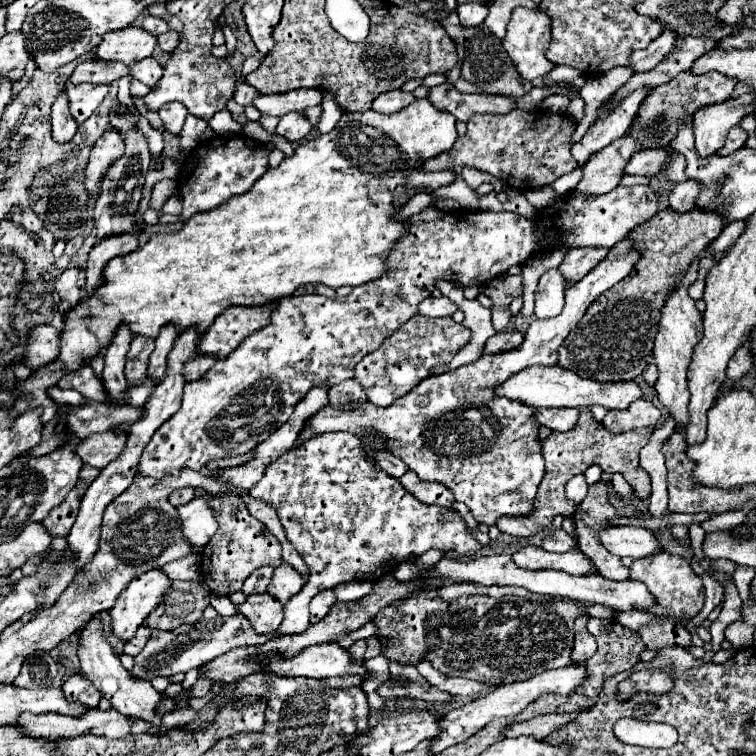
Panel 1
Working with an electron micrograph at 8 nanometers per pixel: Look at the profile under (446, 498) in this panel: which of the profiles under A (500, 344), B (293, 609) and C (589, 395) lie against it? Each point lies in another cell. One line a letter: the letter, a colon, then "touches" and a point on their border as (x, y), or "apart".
A: apart
B: touches (418, 499)
C: apart

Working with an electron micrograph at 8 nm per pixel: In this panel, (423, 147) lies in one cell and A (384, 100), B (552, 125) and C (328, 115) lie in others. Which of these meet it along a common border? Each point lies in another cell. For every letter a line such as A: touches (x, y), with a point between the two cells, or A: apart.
A: touches (395, 111)
B: touches (437, 155)
C: touches (334, 125)

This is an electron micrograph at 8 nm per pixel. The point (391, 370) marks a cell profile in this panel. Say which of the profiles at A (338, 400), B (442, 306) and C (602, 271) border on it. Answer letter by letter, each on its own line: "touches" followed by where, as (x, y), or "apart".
A: touches (362, 388)
B: touches (434, 316)
C: touches (398, 398)

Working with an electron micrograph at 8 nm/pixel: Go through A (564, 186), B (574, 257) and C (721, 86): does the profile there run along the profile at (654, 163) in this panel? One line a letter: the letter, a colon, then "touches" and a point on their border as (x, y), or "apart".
A: apart
B: apart
C: touches (654, 147)

